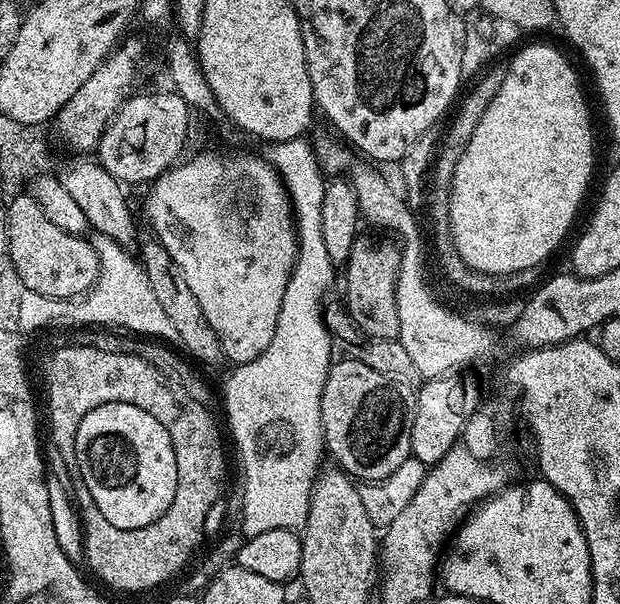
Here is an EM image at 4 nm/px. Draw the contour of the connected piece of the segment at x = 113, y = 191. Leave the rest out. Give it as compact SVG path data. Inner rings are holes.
M72 157L59 170L57 179L69 192L71 198L80 206L86 216L89 228L95 233L112 238L118 246L131 248L137 242L136 223L124 195L125 188L112 177L100 162L86 157ZM132 243L132 245L131 245Z

